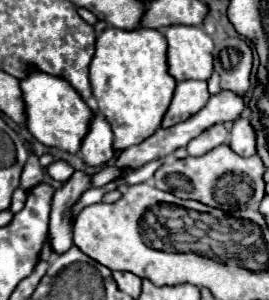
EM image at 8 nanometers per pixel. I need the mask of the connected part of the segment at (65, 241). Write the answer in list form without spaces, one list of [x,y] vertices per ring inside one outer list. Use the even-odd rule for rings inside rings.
[[[76,170],[70,180],[62,184],[54,192],[52,198],[52,212],[50,212],[50,228],[48,228],[48,240],[54,254],[62,254],[72,246],[72,206],[78,202],[78,198],[92,186],[90,174]]]

